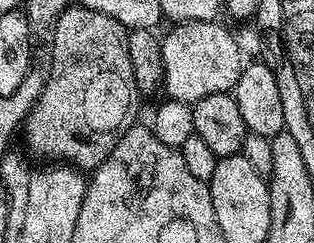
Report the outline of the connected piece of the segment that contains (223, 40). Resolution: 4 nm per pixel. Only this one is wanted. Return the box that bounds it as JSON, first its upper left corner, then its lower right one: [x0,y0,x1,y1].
[161,21,242,102]

